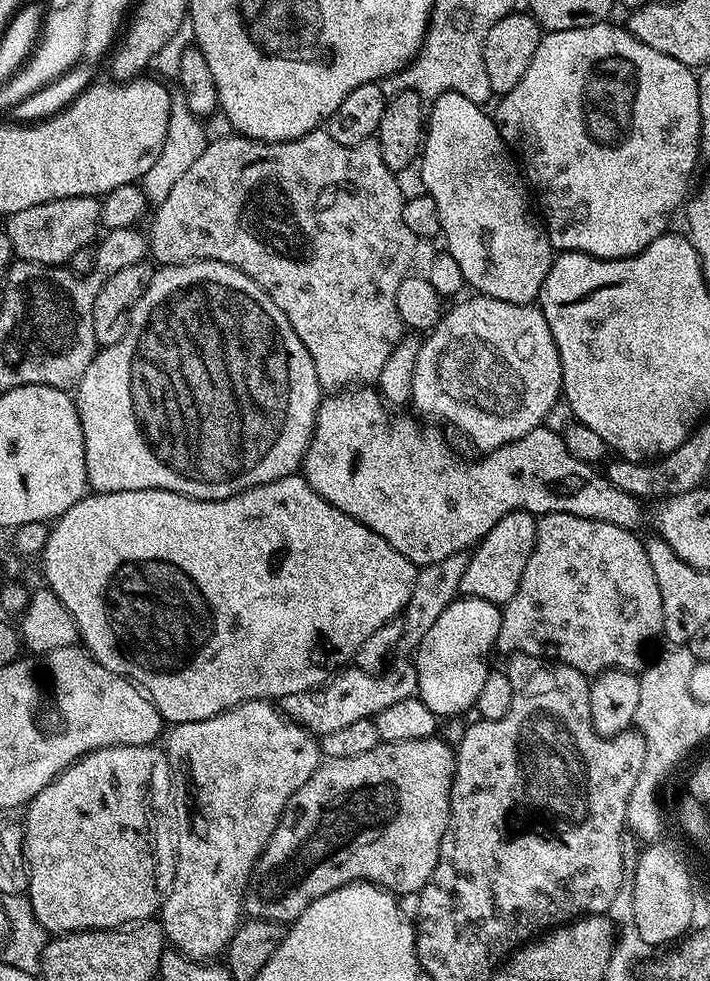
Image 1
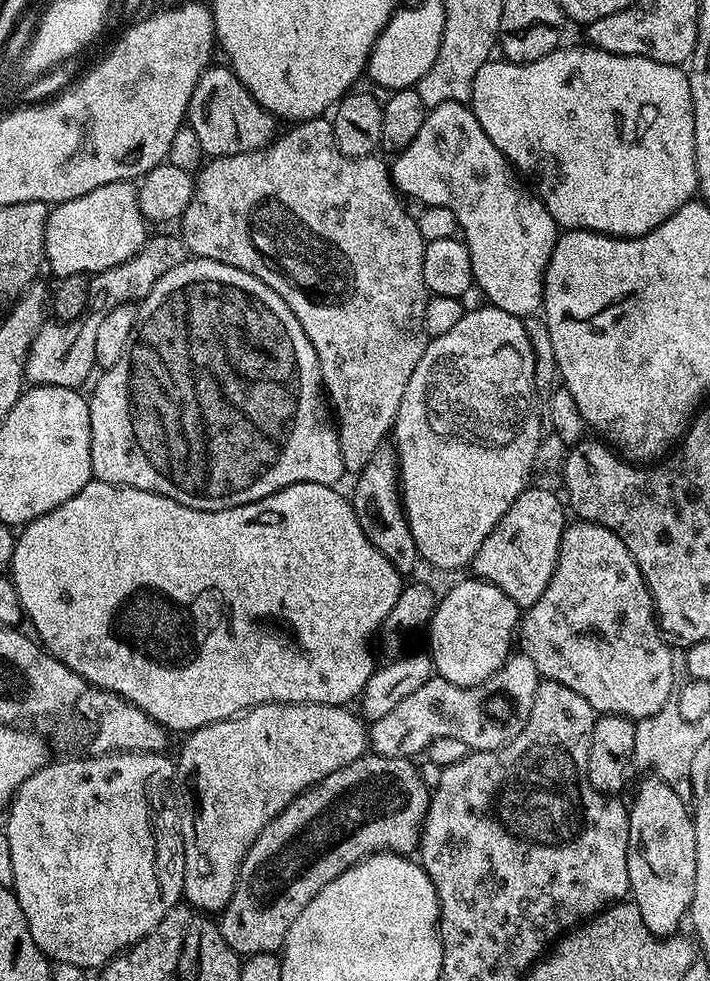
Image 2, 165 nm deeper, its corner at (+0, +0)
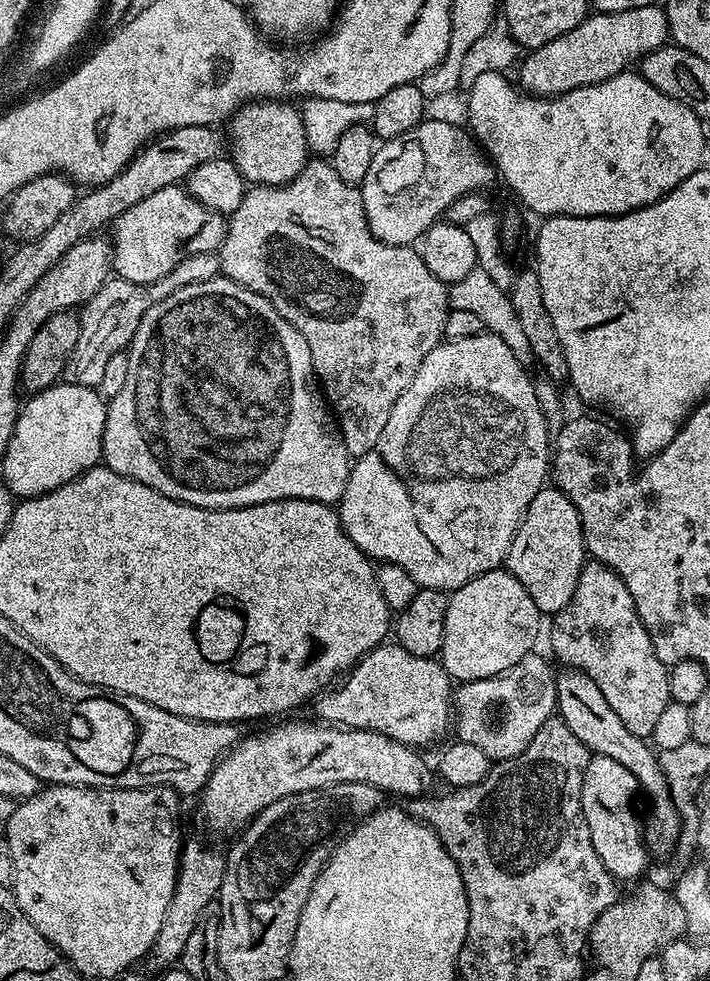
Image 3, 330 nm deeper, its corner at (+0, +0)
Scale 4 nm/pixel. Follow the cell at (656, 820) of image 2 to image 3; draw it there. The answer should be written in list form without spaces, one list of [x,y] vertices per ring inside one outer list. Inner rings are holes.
[[[561,669],[556,676],[556,712],[559,719],[570,726],[578,742],[587,746],[589,753],[606,758],[614,758],[614,762],[622,762],[630,774],[634,774],[639,791],[648,795],[648,816],[643,817],[644,843],[649,853],[668,856],[676,847],[679,836],[680,822],[678,810],[671,799],[666,774],[660,769],[657,753],[647,739],[630,734],[622,718],[610,710],[610,702],[602,698],[602,690],[594,686],[594,680],[585,672],[576,669]]]

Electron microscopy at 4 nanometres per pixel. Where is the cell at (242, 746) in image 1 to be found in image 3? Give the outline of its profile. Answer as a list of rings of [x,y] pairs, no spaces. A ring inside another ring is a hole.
[[[296,720],[293,724],[276,724],[257,736],[245,735],[240,743],[235,744],[217,762],[210,778],[198,793],[200,812],[210,831],[239,833],[262,810],[266,810],[266,806],[278,802],[278,798],[346,782],[362,782],[379,788],[381,793],[393,792],[396,796],[404,796],[403,798],[420,798],[427,793],[424,791],[431,786],[434,772],[430,764],[416,753],[419,751],[415,747],[370,730],[346,728],[327,722],[315,723],[307,724],[304,720]]]

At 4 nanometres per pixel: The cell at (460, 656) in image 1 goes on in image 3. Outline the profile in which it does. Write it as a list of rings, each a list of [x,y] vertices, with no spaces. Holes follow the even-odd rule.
[[[506,570],[487,572],[466,582],[449,595],[446,606],[446,634],[442,638],[438,659],[456,682],[500,676],[503,672],[510,671],[518,662],[522,662],[522,658],[535,649],[532,647],[540,636],[540,620],[542,614],[538,606],[534,606],[534,598],[526,594],[526,586],[522,586],[522,582],[514,578],[514,574]]]

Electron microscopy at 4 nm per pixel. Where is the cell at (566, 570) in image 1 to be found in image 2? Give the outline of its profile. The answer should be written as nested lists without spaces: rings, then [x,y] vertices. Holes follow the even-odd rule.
[[[577,519],[575,523],[569,523],[565,527],[562,534],[562,546],[558,550],[558,562],[554,566],[554,574],[550,578],[546,590],[542,590],[542,598],[538,598],[538,602],[534,602],[534,606],[530,606],[523,613],[518,629],[519,647],[520,644],[524,647],[521,648],[523,655],[528,656],[530,662],[534,662],[536,671],[540,673],[544,680],[553,680],[562,686],[570,686],[570,690],[574,690],[574,694],[582,694],[582,698],[586,698],[586,702],[590,702],[590,706],[597,714],[624,716],[627,720],[633,722],[645,720],[654,714],[658,714],[670,703],[674,696],[672,656],[668,653],[670,651],[669,645],[661,633],[656,618],[656,604],[652,600],[648,583],[644,581],[642,570],[638,570],[638,562],[634,562],[630,550],[626,550],[626,542],[622,542],[622,538],[618,538],[618,534],[614,534],[614,530],[606,530],[606,526],[598,526],[592,524],[589,520],[581,519]]]

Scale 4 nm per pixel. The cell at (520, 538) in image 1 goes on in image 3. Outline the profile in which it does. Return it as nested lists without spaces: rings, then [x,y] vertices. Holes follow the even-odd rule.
[[[555,486],[541,488],[510,542],[503,567],[526,586],[541,614],[555,614],[574,598],[585,563],[584,531],[574,502]]]

